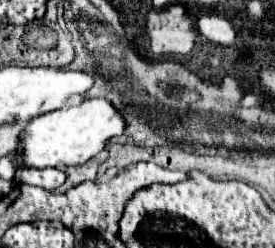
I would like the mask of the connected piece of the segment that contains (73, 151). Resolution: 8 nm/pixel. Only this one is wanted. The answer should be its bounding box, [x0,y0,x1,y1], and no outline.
[18,98,126,168]

